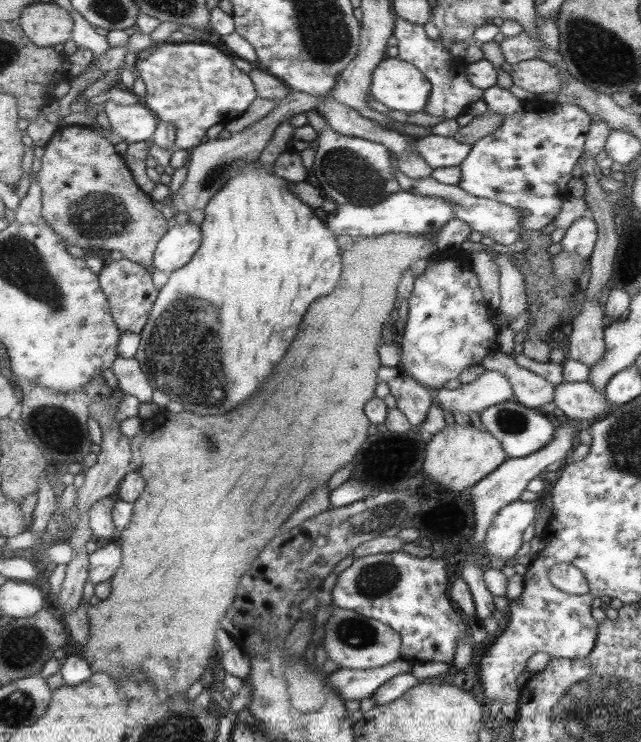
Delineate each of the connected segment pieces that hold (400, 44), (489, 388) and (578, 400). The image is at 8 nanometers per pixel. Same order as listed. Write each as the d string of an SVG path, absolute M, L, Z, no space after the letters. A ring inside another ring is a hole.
M394 14L393 16L392 35L397 39L396 57L415 66L431 85L429 98L427 98L421 112L431 116L441 116L442 121L451 120L451 118L455 119L459 114L465 112L472 102L481 99L483 91L467 82L465 64L461 59L452 56L439 38L432 40L427 37L422 26L405 21L403 18L397 18Z
M484 371L472 382L461 383L453 390L441 388L432 392L432 401L437 403L443 414L449 411L452 416L455 413L480 413L488 406L512 400L512 397L508 379L497 371Z
M587 380L573 382L561 382L557 386L553 386L553 400L556 413L564 414L571 420L601 420L607 415L611 406L607 405L605 393L597 391Z

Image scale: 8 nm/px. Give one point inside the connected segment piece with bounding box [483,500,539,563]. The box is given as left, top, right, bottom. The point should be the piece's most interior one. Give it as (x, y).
(503, 538)

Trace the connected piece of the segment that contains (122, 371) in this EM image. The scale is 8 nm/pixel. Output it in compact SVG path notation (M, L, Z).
M118 357L109 368L122 394L135 396L139 402L151 402L152 387L135 358Z

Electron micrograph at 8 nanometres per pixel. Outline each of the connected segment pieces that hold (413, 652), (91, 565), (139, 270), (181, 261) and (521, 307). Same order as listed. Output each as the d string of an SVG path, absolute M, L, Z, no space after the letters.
M404 551L367 554L353 558L349 567L337 574L331 588L332 604L374 618L399 634L400 656L410 662L451 664L457 640L465 638L466 623L448 598L447 570L443 558L417 558Z
M109 542L88 554L87 576L89 582L95 586L108 581L121 564L121 557L121 548L117 542Z
M124 257L121 260L106 262L102 265L102 269L98 275L98 284L103 292L109 307L113 322L117 328L123 332L135 332L139 334L147 318L153 302L158 296L151 281L149 272L146 268L134 264Z
M191 222L169 226L153 254L155 270L171 274L185 266L200 244L200 226Z
M493 254L493 260L499 276L500 299L497 313L501 312L511 322L527 308L525 282L517 267L508 259L508 255Z

